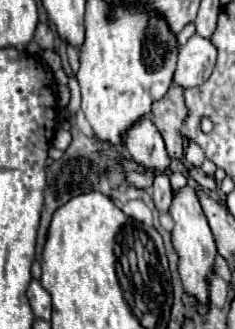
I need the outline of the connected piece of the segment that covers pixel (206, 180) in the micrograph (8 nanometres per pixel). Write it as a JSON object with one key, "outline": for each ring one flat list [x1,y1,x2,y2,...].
{"outline":[[191,167,188,169,188,175,201,186,202,189,214,191,217,188,216,181,213,177,206,176,203,173,199,173,196,168]]}

